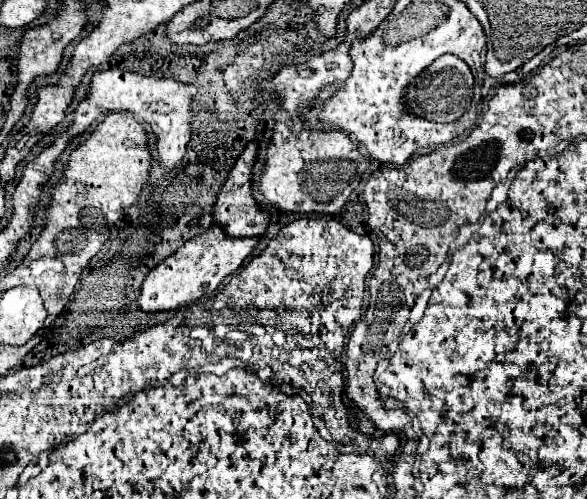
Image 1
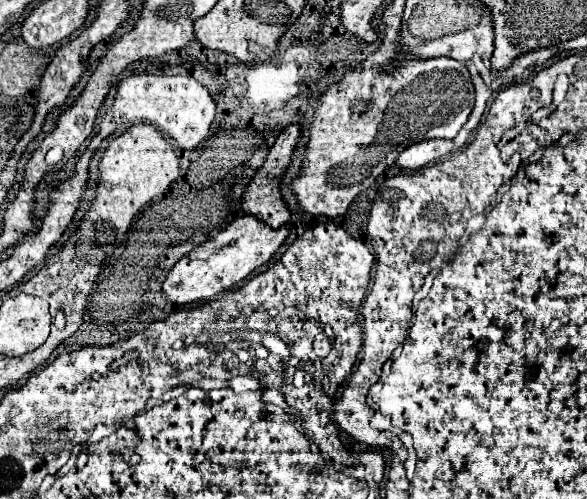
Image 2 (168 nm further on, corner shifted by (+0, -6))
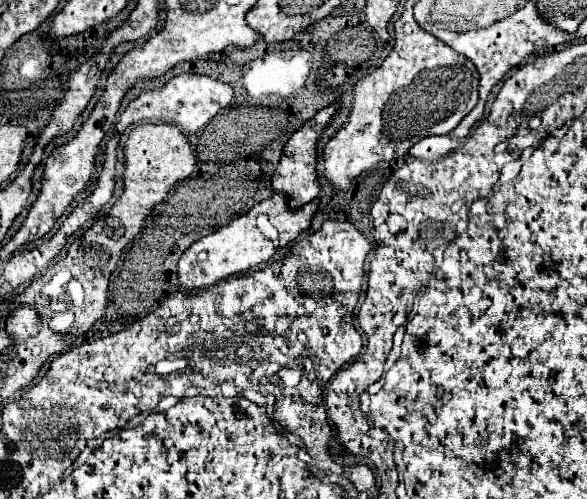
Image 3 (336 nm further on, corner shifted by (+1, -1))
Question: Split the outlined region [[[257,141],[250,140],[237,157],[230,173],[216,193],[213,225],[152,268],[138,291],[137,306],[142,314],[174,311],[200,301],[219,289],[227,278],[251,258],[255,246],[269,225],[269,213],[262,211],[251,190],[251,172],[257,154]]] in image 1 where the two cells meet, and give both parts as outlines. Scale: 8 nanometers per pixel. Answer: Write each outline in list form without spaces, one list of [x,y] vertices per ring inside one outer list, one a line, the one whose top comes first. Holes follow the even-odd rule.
[[[250,140],[244,151],[237,157],[230,173],[220,190],[216,193],[216,203],[213,205],[213,225],[224,231],[226,236],[232,238],[248,238],[263,236],[269,225],[269,213],[262,211],[253,197],[251,190],[251,172],[257,154],[257,141]]]
[[[212,225],[206,232],[190,238],[178,250],[175,250],[174,254],[161,260],[157,266],[148,272],[148,275],[142,281],[136,298],[140,313],[150,315],[157,312],[174,311],[183,306],[189,306],[196,301],[200,301],[203,297],[214,293],[231,274],[236,273],[246,263],[246,260],[251,258],[251,253],[259,242],[259,239],[259,237],[232,238],[226,236],[224,231],[215,225]]]

